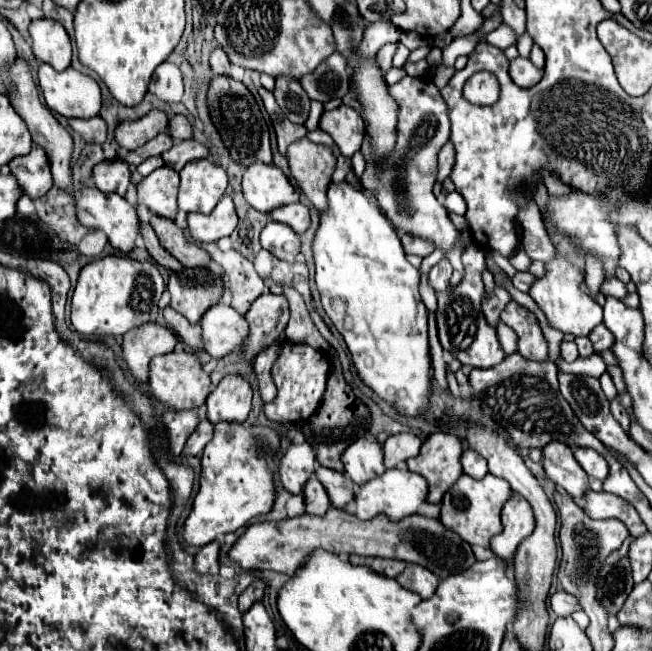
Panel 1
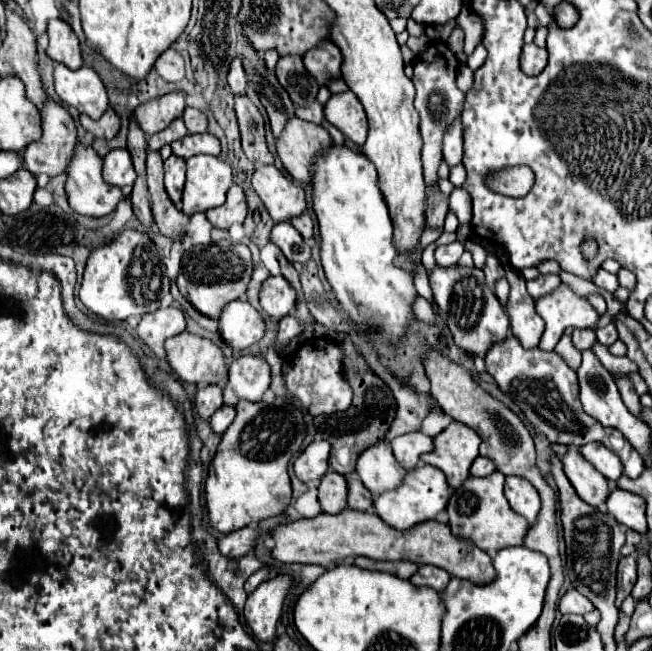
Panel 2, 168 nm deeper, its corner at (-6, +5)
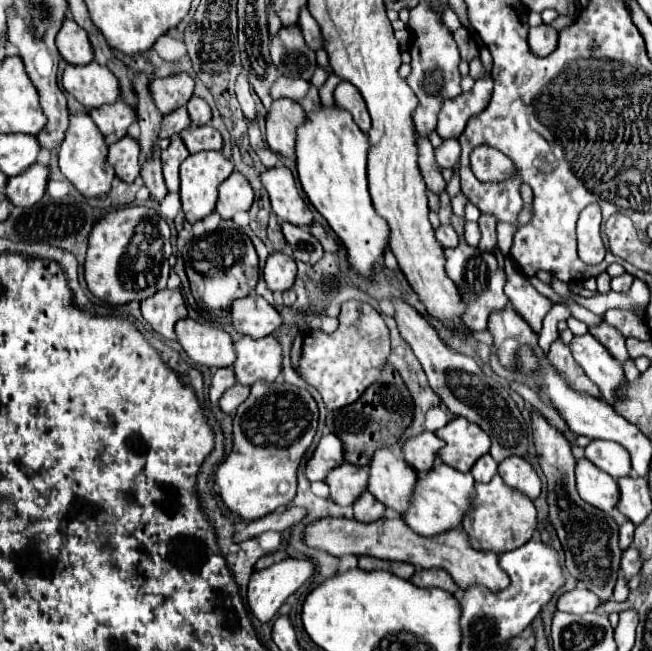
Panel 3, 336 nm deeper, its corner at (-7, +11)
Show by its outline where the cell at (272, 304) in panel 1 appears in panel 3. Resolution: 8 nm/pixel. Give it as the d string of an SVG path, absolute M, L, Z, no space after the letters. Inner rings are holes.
M274 252L264 266L264 280L272 292L284 292L294 286L296 262L286 252Z

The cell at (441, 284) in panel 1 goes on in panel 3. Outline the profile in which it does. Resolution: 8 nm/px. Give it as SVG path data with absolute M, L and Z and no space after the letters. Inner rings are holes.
M440 224L440 228L436 228L436 238L442 242L444 248L452 248L458 244L458 234L450 224Z

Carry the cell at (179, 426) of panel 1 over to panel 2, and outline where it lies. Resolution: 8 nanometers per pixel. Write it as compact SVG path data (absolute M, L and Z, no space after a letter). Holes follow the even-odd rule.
M203 386L197 390L195 394L195 412L201 420L209 420L213 416L215 410L219 410L223 406L223 394L219 386Z

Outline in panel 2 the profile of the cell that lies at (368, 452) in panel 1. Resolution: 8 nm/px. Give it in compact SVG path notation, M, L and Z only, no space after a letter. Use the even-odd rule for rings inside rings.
M379 442L375 446L365 448L357 458L355 472L373 496L399 486L405 474L405 470L395 462L387 442Z

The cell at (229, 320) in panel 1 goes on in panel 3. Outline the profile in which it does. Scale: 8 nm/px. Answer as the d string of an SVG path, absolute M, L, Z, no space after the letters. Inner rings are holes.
M256 292L232 304L232 322L240 334L248 334L252 338L264 338L282 326L278 310Z

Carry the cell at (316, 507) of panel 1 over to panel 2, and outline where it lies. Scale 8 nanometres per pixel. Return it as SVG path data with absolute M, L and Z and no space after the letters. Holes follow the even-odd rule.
M327 472L319 484L321 510L327 514L337 514L347 508L347 482L337 472Z

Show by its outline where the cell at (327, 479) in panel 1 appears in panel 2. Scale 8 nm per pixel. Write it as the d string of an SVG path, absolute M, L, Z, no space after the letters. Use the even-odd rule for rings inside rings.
M347 478L347 488L349 488L347 504L353 506L353 510L363 510L363 512L373 510L373 496L369 494L369 490L363 486L361 480Z

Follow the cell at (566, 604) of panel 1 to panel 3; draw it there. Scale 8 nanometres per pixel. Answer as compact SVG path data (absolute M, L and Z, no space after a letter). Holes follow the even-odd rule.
M578 586L578 588L570 590L570 592L564 592L558 598L558 610L560 612L580 614L580 616L586 614L586 612L594 612L600 604L602 604L600 598L594 592L582 588L582 586Z

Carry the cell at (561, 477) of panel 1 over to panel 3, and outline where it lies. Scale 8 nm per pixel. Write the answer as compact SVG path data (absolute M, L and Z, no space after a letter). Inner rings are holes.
M578 458L576 486L580 498L602 512L610 512L618 504L620 490L616 480L606 472L600 472L600 468L596 468L586 458Z

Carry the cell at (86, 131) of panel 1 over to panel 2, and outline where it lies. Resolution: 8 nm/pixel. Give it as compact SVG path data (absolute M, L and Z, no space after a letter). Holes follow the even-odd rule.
M109 108L99 120L93 120L89 118L87 114L81 114L79 116L81 120L81 126L91 132L95 138L105 138L105 140L111 140L117 132L119 132L119 116Z

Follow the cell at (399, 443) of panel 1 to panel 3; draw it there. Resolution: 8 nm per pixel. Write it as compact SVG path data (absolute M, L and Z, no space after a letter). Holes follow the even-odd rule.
M422 432L420 436L408 440L404 444L404 456L406 462L416 468L416 472L426 474L434 468L436 458L438 458L438 450L444 446L444 442L440 438L436 438L434 432Z

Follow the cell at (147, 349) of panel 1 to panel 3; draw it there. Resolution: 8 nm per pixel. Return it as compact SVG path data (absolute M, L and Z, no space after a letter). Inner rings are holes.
M158 290L154 296L140 302L144 320L166 340L176 340L174 324L186 316L186 304L180 290Z

